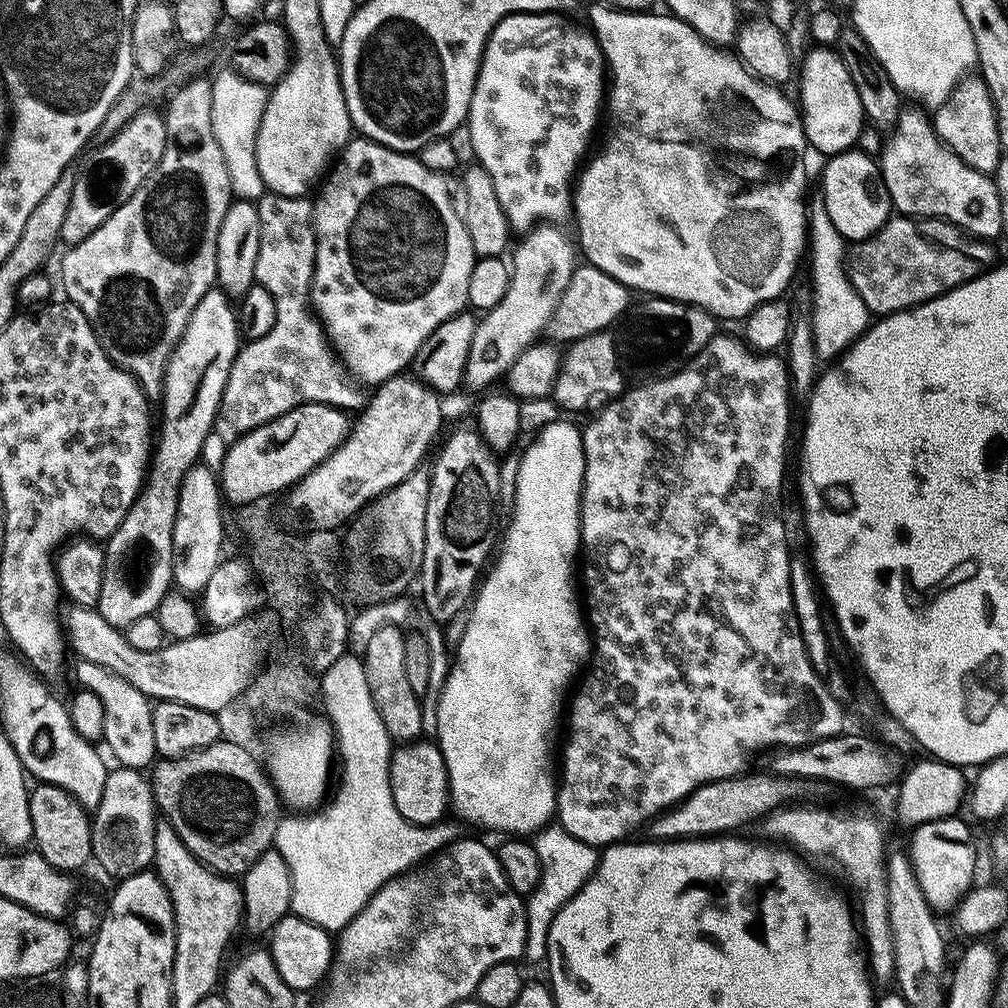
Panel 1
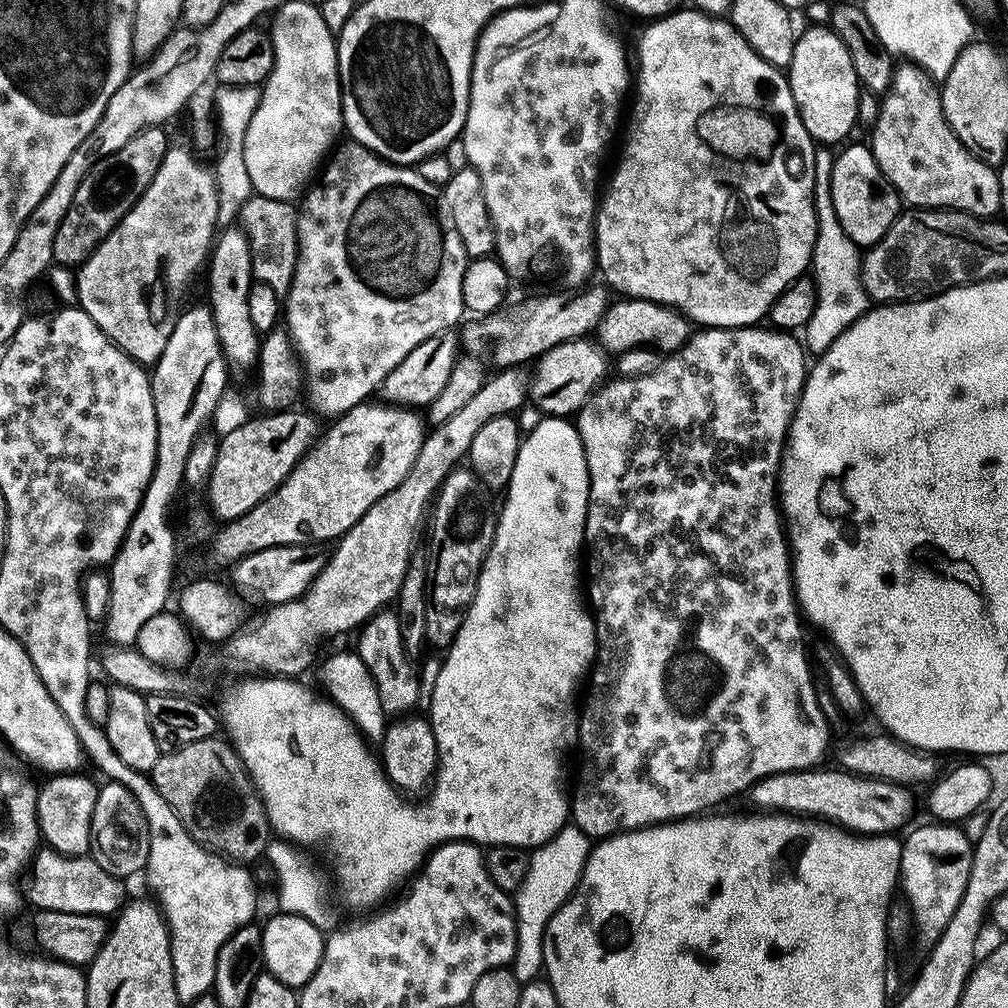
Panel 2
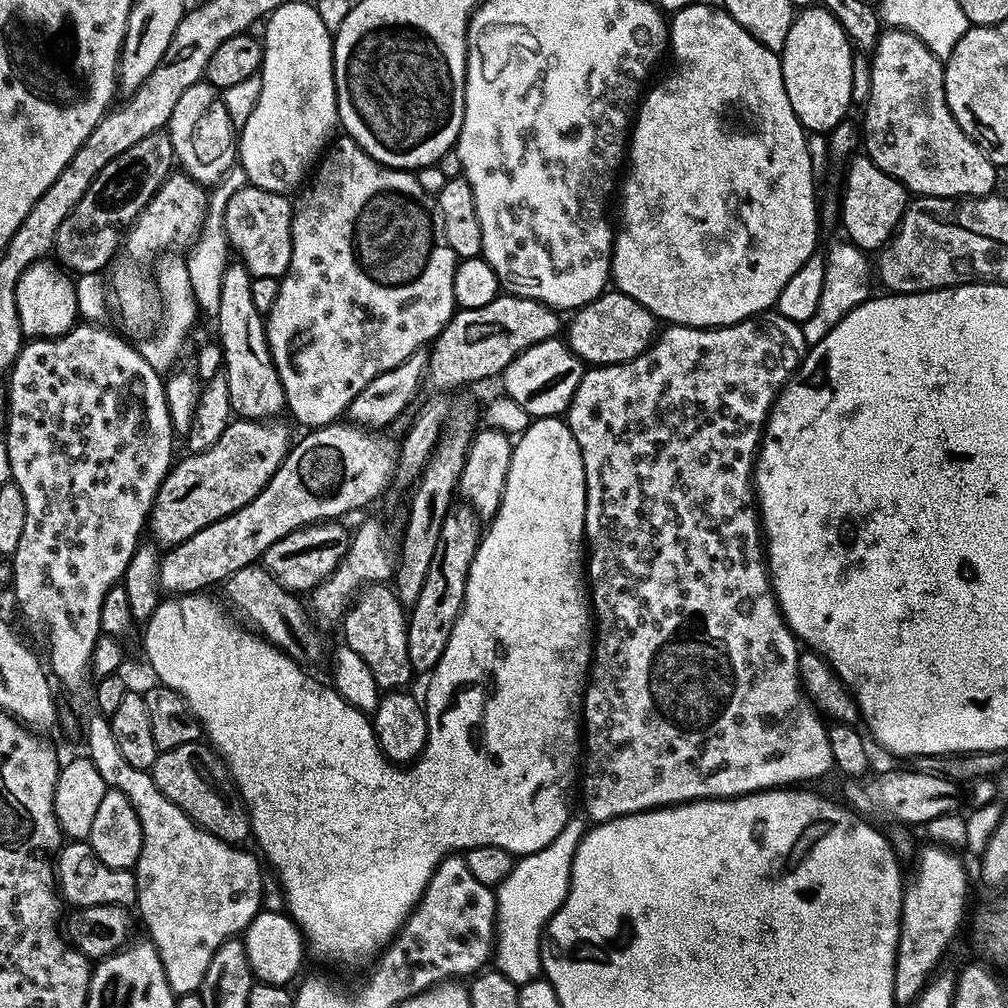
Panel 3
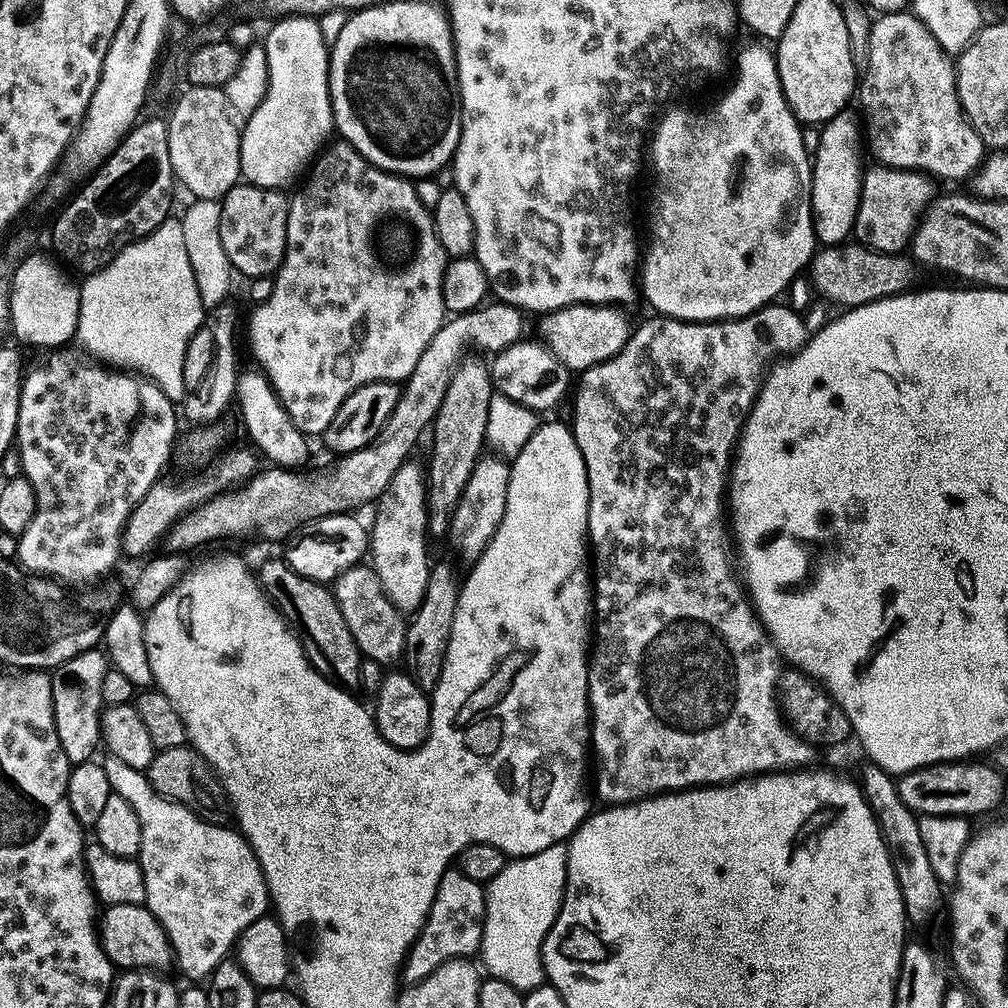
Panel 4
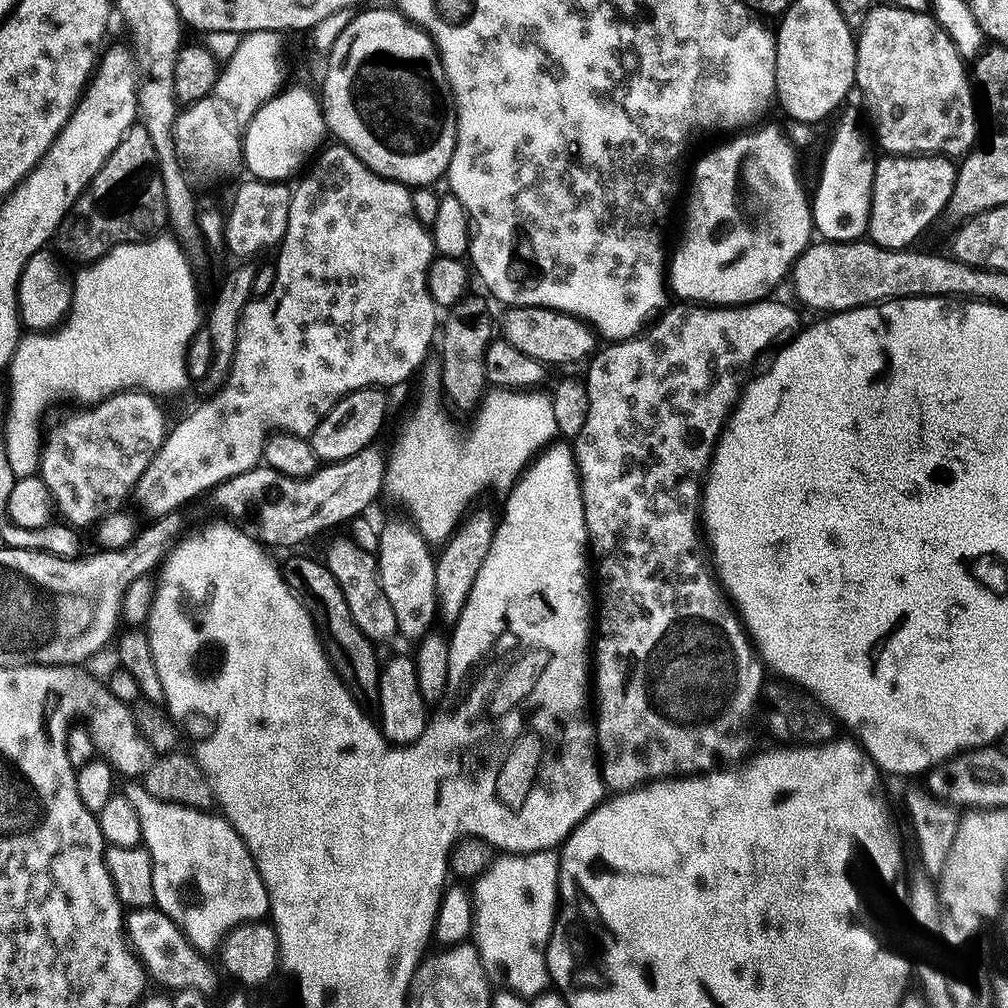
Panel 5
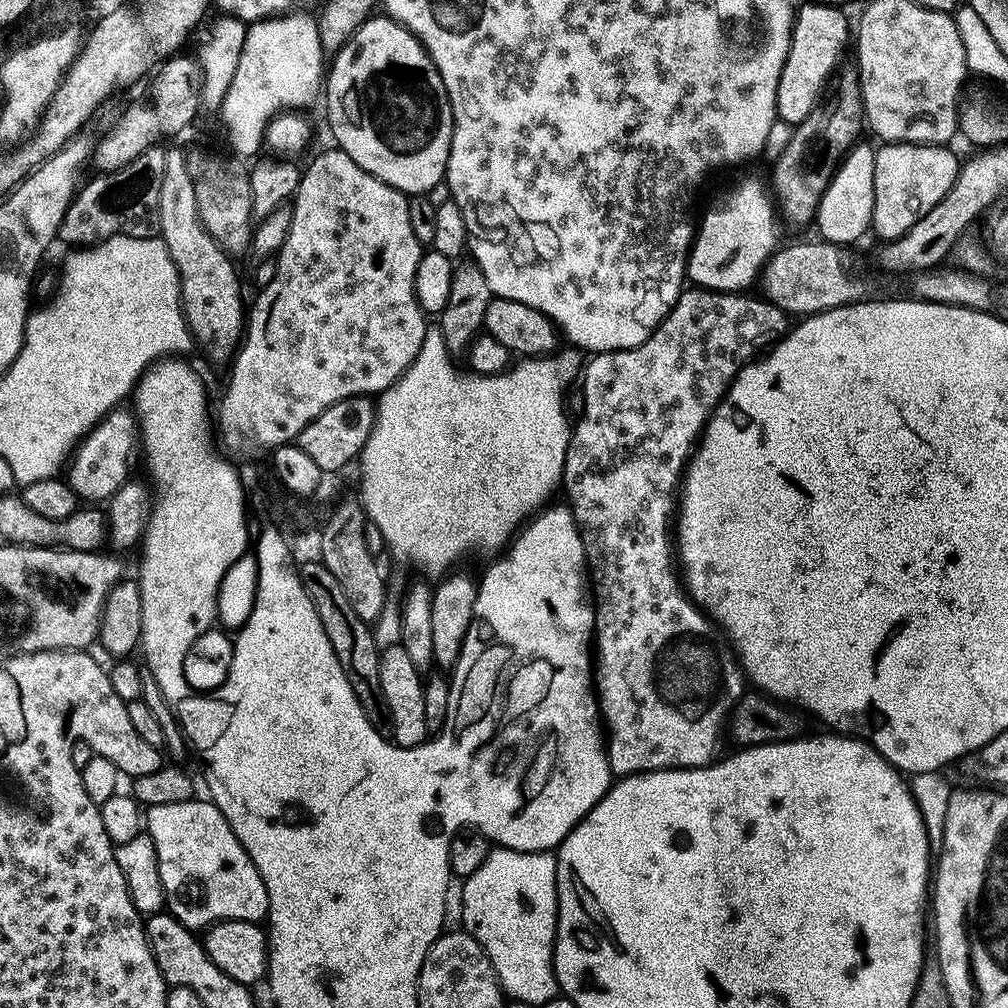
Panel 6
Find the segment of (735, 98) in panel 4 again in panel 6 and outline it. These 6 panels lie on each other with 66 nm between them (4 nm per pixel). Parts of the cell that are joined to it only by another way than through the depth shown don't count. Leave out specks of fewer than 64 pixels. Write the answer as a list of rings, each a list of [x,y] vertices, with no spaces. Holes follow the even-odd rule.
[[[760,180],[742,181],[717,208],[710,209],[704,220],[702,216],[699,221],[696,242],[688,257],[687,279],[695,287],[710,292],[740,294],[751,289],[748,287],[761,279],[769,260],[781,247],[780,224],[778,204],[769,185],[767,188]]]

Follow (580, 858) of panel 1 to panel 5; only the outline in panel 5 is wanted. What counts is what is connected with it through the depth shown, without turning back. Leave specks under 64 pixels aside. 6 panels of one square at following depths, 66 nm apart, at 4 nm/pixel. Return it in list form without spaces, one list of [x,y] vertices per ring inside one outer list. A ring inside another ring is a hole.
[[[555,851],[501,855],[483,878],[475,881],[474,899],[476,917],[472,940],[489,969],[504,979],[503,987],[525,998],[535,998],[549,991],[552,975],[548,969],[548,944],[552,940],[560,902],[559,855]]]

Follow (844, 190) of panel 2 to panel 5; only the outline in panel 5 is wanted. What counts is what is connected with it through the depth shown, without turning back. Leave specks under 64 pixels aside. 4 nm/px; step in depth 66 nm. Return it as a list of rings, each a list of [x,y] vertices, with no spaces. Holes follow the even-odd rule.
[[[889,156],[876,160],[872,209],[870,210],[867,239],[888,251],[903,252],[911,249],[912,244],[940,215],[948,212],[948,203],[954,194],[957,165],[942,156]]]

